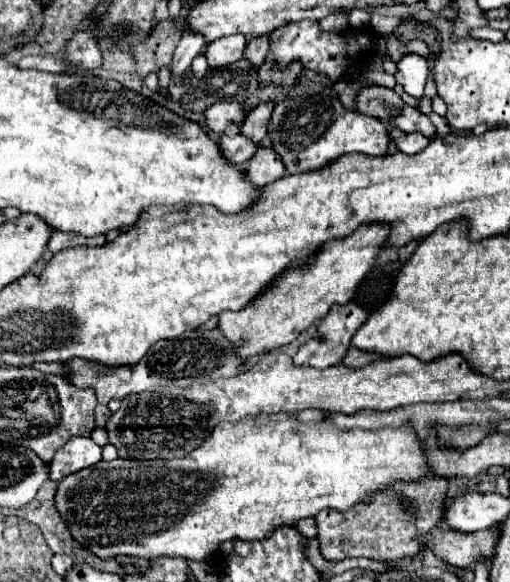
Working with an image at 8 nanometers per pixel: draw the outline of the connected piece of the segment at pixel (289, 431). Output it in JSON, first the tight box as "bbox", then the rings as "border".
{"bbox":[56,415,432,561],"border":[[[290,415],[290,419],[268,423],[254,423],[252,419],[220,423],[214,427],[210,439],[184,459],[100,461],[98,465],[82,469],[58,483],[56,507],[66,519],[72,537],[102,559],[114,555],[144,559],[180,555],[204,561],[216,551],[216,545],[224,541],[268,539],[274,529],[294,525],[304,517],[314,517],[322,509],[348,511],[354,503],[370,499],[374,493],[382,491],[382,487],[390,487],[390,483],[418,481],[432,475],[422,443],[410,423],[374,431],[344,431],[334,427],[330,415],[316,425],[300,423]]]}

